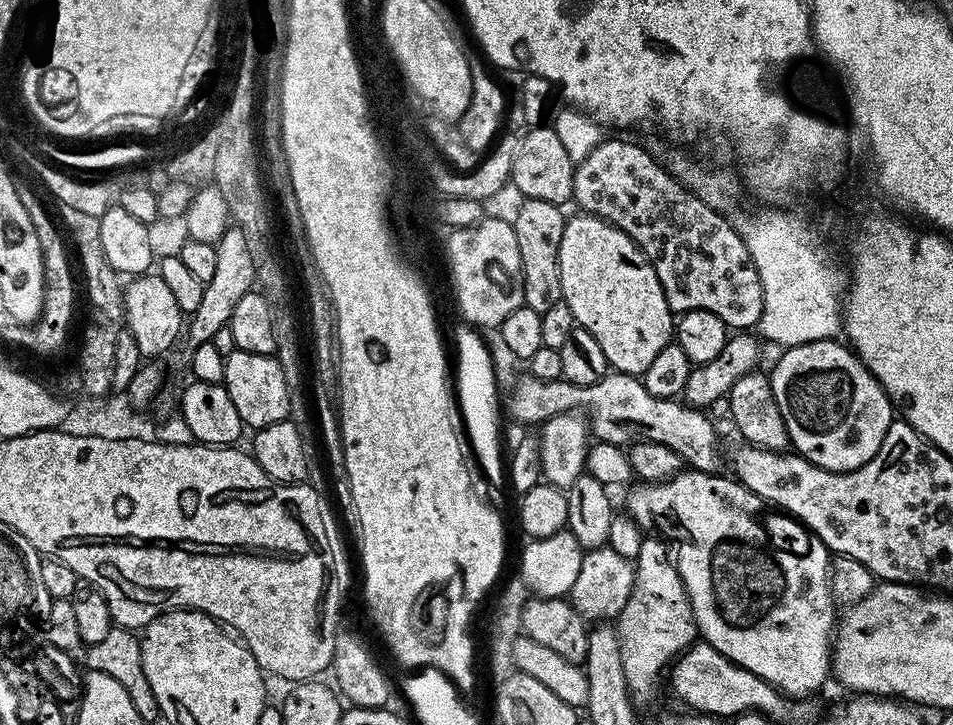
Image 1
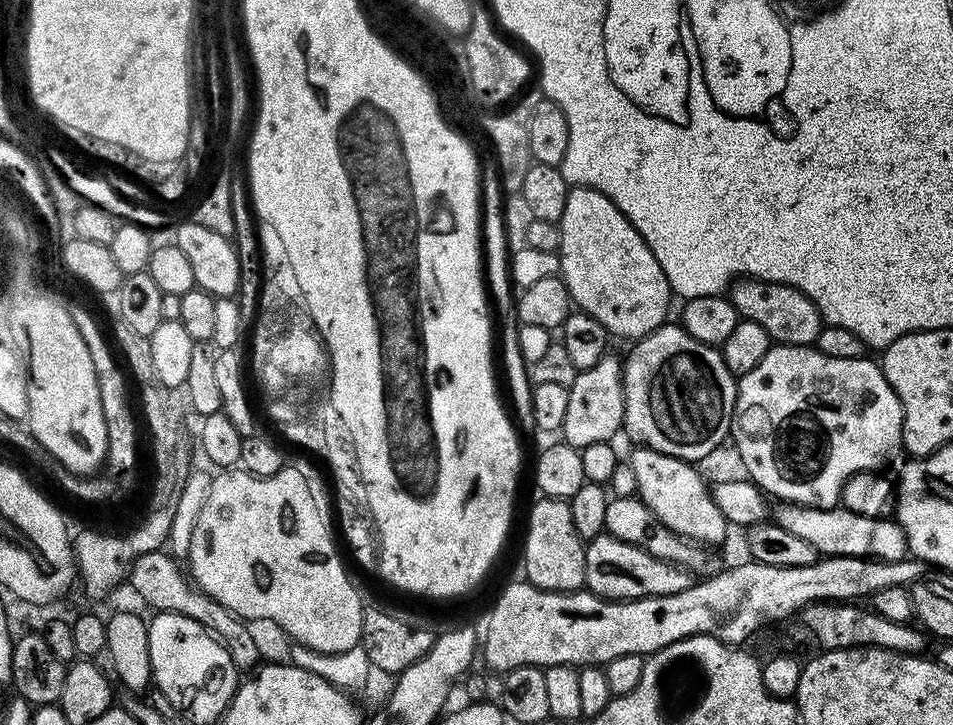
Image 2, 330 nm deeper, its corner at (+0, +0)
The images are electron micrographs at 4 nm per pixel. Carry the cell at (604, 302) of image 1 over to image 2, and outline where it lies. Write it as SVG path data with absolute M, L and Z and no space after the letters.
M573 187L566 198L566 210L558 221L560 229L560 271L569 297L579 311L593 316L608 331L609 337L621 336L627 342L635 342L648 336L655 328L669 319L668 303L674 300L672 287L668 285L658 258L646 246L642 234L618 210L618 206L597 188Z

